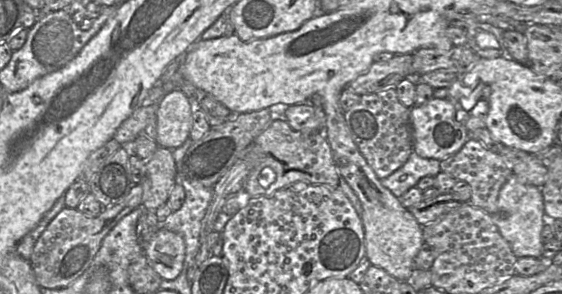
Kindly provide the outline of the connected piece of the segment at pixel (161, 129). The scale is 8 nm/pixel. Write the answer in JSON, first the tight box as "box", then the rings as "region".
{"box":[156,89,194,149],"region":[[[180,89],[165,94],[156,112],[156,143],[168,149],[180,147],[190,137],[194,109],[194,103]]]}

